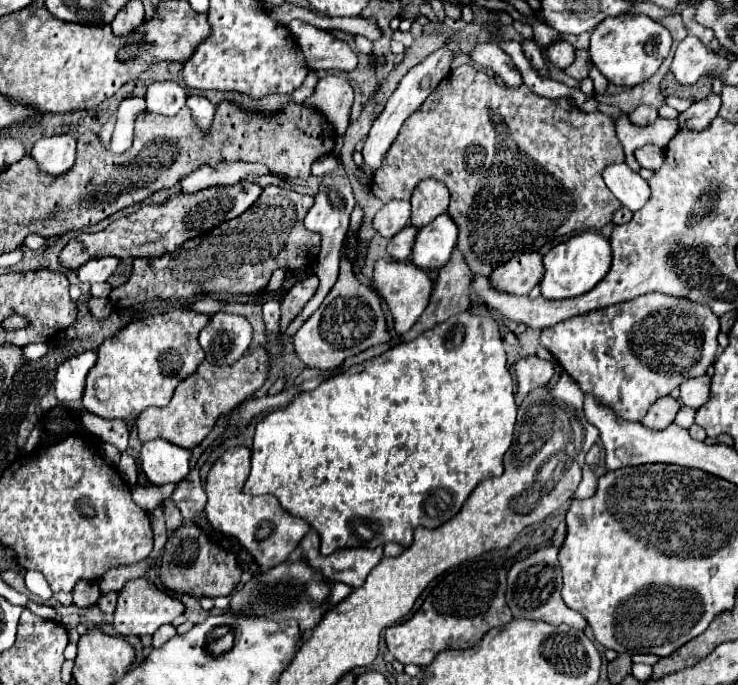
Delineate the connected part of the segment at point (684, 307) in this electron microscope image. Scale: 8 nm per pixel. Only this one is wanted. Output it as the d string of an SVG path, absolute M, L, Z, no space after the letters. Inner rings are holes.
M644 294L640 298L592 310L580 318L570 318L540 332L540 344L560 362L560 366L578 382L584 394L592 392L620 418L642 420L648 406L660 396L670 394L684 380L704 376L718 354L716 336L720 332L718 316L706 306L672 298L664 294Z

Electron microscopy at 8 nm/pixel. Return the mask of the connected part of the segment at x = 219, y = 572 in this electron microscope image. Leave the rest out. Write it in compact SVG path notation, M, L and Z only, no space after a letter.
M184 524L170 534L160 562L162 562L160 580L168 590L176 594L198 596L198 598L230 596L232 590L240 584L240 576L242 576L236 556L232 552L222 550L218 544L214 544L196 524Z

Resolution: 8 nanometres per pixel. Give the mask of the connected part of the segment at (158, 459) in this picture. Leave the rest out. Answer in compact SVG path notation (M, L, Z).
M150 440L142 444L140 464L152 484L180 482L190 472L190 450L172 446L164 440Z

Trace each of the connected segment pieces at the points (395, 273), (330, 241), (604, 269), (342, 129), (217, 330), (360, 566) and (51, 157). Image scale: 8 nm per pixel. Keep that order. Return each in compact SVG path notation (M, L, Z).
M378 260L376 262L376 268L374 268L374 278L372 282L380 288L382 296L388 300L390 304L390 310L392 310L392 316L396 320L396 332L398 334L406 334L414 324L416 320L420 318L420 314L426 310L428 302L430 302L430 294L432 294L432 280L430 276L416 268L412 262L396 262L396 260Z
M328 174L328 176L324 176L322 182L320 182L320 190L318 190L318 194L316 194L314 200L316 202L308 210L308 214L304 218L304 224L306 224L308 230L314 230L314 232L322 234L322 250L320 250L318 266L314 268L314 274L320 278L320 288L314 294L314 298L308 300L308 304L304 306L304 310L298 312L298 318L292 320L292 324L288 326L288 332L282 334L280 344L286 342L286 340L290 340L294 336L294 332L302 326L302 322L316 312L316 308L320 306L320 302L326 298L326 294L332 290L332 286L338 280L338 260L340 260L340 252L342 252L344 238L346 238L346 232L348 232L350 214L352 214L352 208L354 208L354 194L352 194L352 186L350 186L350 178L346 174Z
M580 232L570 240L554 246L548 254L544 254L546 274L540 282L542 296L548 300L562 300L586 294L608 274L610 264L612 264L610 240L606 240L602 234L596 232Z
M324 76L318 80L314 94L306 98L304 106L310 106L324 114L326 122L336 130L338 136L344 136L350 124L350 108L352 108L354 92L350 82L344 76Z
M218 312L210 316L210 322L200 332L200 346L206 352L206 360L212 364L226 364L240 360L252 340L252 326L244 316Z
M310 530L300 542L302 556L310 566L318 568L328 580L344 582L352 588L364 584L370 570L382 560L382 546L378 548L344 548L336 550L332 556L322 556L318 546L316 530Z
M72 134L40 138L34 148L32 156L36 158L40 170L48 174L64 174L74 166L76 154L76 138Z

